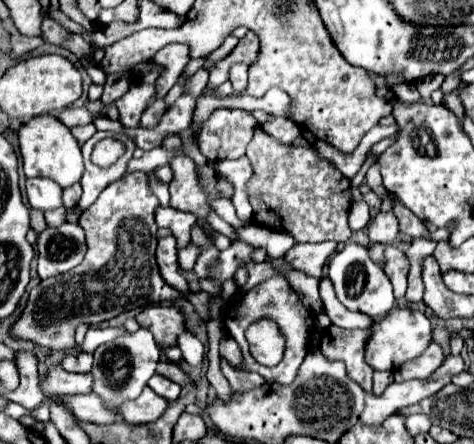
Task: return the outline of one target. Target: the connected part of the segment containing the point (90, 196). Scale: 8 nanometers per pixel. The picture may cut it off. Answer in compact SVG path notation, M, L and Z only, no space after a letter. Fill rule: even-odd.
M96 132L90 140L86 140L86 142L82 144L80 150L82 150L82 156L84 156L84 166L86 166L86 170L84 170L84 176L82 176L82 180L80 180L80 184L82 184L82 188L84 188L84 194L82 194L82 198L80 198L78 206L76 206L78 212L84 212L84 210L100 196L100 192L102 192L108 184L112 184L114 180L118 180L118 178L124 176L124 168L126 168L128 160L132 158L134 148L136 148L134 142L132 142L126 134L114 134L114 132ZM108 136L118 138L118 140L124 144L126 152L124 152L122 158L118 158L118 162L114 162L112 166L100 168L100 166L96 166L96 164L90 162L90 152L92 152L92 148L94 148L96 142L100 142L102 138L108 138Z

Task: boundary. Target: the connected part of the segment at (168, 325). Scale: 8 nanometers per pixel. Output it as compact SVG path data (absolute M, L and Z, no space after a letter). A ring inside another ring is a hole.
M174 306L146 308L136 316L136 320L140 326L148 328L154 334L156 344L160 344L160 348L176 346L178 336L186 332L186 316L180 308L174 308Z

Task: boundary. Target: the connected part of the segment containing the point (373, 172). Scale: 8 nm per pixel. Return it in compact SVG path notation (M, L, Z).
M378 163L372 165L365 176L366 184L376 193L389 193L382 184L380 166Z

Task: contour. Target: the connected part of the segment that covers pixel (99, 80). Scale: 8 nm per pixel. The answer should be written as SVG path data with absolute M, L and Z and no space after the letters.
M84 58L84 60L82 60L82 66L88 70L88 76L92 78L92 82L94 82L94 84L98 84L98 86L104 86L104 82L106 82L106 74L104 74L102 70L94 68L94 66L90 64L90 58Z

